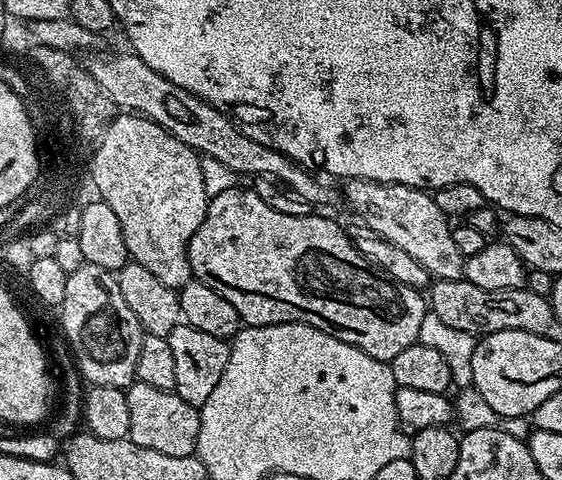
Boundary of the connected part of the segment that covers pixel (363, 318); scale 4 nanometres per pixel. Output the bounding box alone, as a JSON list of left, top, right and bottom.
[186,186,428,362]

